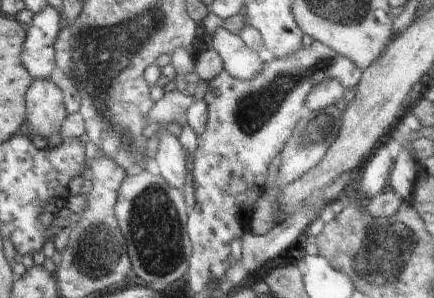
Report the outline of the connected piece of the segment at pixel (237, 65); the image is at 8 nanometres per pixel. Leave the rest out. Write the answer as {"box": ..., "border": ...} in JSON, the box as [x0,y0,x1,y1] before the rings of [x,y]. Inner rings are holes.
{"box":[209,27,266,81],"border":[[[220,27],[209,38],[209,42],[222,58],[224,70],[234,78],[250,81],[256,78],[256,74],[262,74],[266,62],[260,57],[260,51],[249,48],[239,35]]]}

